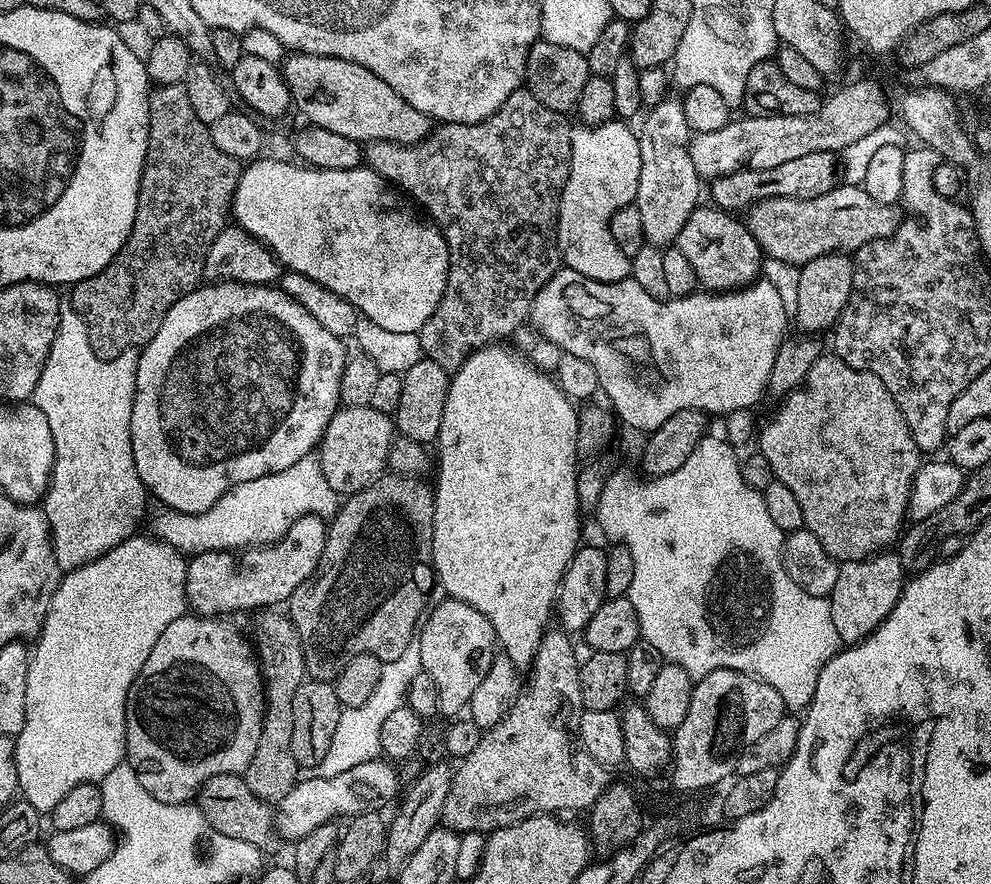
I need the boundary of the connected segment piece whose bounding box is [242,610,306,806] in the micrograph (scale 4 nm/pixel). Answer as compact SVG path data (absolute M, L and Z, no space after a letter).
M264 610L256 620L254 651L264 677L264 721L263 734L258 736L258 746L250 766L242 773L246 786L259 800L269 806L279 805L290 794L298 779L298 765L294 758L294 694L306 679L302 642L296 627L287 614L280 610Z

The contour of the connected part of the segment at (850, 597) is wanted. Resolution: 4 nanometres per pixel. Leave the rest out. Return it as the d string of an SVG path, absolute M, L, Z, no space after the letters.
M885 550L865 560L845 560L840 564L834 590L828 600L834 630L845 645L859 644L894 610L906 583L906 573L899 555Z

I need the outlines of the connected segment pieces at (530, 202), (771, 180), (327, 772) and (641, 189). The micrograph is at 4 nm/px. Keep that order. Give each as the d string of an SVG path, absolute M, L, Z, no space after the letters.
M521 86L514 94L510 94L510 98L506 98L506 102L502 102L502 106L497 112L478 121L477 124L441 123L439 127L429 132L425 140L420 140L417 144L374 140L363 149L362 156L367 167L374 169L380 177L399 189L401 193L407 194L409 192L432 215L429 216L431 223L435 224L440 229L440 233L444 235L444 241L448 247L446 290L442 294L434 314L430 318L426 318L426 322L420 327L418 335L424 356L438 362L438 366L445 368L449 374L460 368L462 362L466 362L466 358L472 352L485 348L488 344L507 341L513 330L529 319L532 303L538 290L542 290L544 283L561 267L560 245L556 242L556 223L560 209L560 195L566 186L566 178L570 174L570 158L572 157L573 125L568 124L568 119L569 117L565 113L555 112L542 106L542 102L538 102L538 98L534 98L534 94L529 92L527 87Z
M831 152L806 154L803 158L793 158L790 162L781 162L778 166L770 166L770 170L754 170L743 168L734 174L719 176L711 181L711 203L721 208L723 212L733 214L743 213L766 198L788 198L794 200L809 200L826 194L838 184L838 160Z
M413 638L410 646L398 658L381 663L378 686L374 686L374 694L362 702L362 706L354 709L356 720L342 718L338 722L338 730L334 730L334 739L330 742L330 750L326 750L326 758L322 758L320 765L314 770L315 775L322 778L334 778L334 774L342 774L342 770L350 770L353 766L362 766L362 762L370 762L381 755L380 731L382 722L393 710L405 707L408 699L408 687L414 682L416 675L421 672L420 642Z
M669 98L647 109L640 122L638 135L642 166L634 203L638 215L642 217L645 241L657 246L668 246L675 242L682 226L686 226L686 218L690 218L692 211L701 203L702 178L698 170L694 170L694 158L690 158L690 129L683 103L679 99Z

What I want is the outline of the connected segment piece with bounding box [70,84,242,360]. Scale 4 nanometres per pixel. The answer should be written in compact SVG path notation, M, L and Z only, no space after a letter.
M183 84L155 85L148 93L148 105L148 149L138 190L134 226L116 257L98 274L71 289L71 311L78 313L82 322L86 322L90 346L94 354L103 360L118 358L122 350L143 348L154 334L158 334L158 326L162 326L162 318L166 318L170 306L201 283L210 246L229 223L232 199L242 171L241 161L222 154L222 150L214 146L211 127L194 114L194 106L190 106Z

